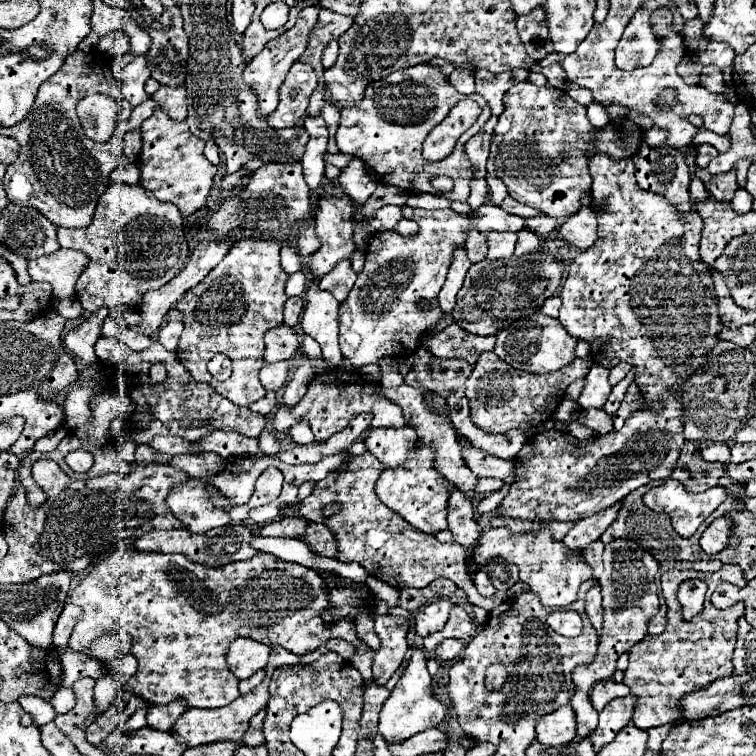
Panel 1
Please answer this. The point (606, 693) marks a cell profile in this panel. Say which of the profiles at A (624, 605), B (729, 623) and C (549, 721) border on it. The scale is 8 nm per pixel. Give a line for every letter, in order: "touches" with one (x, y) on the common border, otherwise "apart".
A: touches (591, 691)
B: touches (627, 686)
C: apart

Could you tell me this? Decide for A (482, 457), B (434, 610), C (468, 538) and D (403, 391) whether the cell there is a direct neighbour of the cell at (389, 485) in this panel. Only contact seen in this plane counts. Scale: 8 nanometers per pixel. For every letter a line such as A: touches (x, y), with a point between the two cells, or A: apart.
A: apart
B: apart
C: touches (447, 506)
D: touches (434, 461)

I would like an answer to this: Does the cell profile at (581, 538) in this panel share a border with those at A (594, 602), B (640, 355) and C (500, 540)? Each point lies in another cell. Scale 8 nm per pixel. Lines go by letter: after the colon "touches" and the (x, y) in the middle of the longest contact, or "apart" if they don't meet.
A: apart
B: touches (597, 512)
C: touches (567, 546)

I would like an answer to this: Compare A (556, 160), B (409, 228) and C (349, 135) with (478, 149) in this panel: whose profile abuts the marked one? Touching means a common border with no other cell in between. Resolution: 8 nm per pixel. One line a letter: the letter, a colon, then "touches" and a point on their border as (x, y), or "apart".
A: touches (490, 144)
B: apart
C: touches (465, 143)

